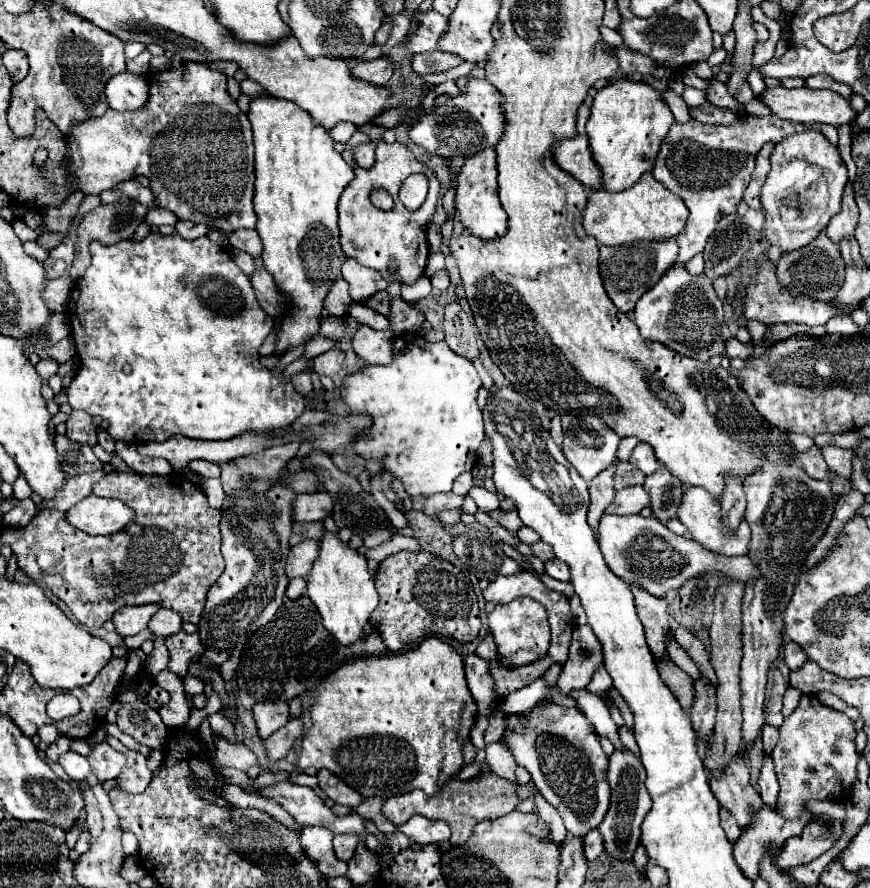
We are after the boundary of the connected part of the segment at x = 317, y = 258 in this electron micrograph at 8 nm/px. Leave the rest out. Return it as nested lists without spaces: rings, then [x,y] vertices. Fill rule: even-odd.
[[[261,95],[257,99],[251,99],[249,103],[249,111],[247,111],[247,119],[251,123],[253,129],[253,141],[255,141],[255,197],[253,197],[253,205],[255,205],[255,213],[257,213],[257,233],[263,239],[263,265],[265,269],[273,275],[275,283],[279,285],[279,289],[293,301],[293,307],[297,307],[297,313],[293,313],[293,317],[285,317],[281,319],[281,331],[279,331],[279,339],[277,339],[277,353],[283,353],[287,347],[291,345],[299,345],[305,341],[305,337],[309,337],[309,333],[317,333],[317,317],[323,311],[323,301],[331,289],[331,285],[335,283],[337,277],[341,277],[341,263],[345,259],[345,253],[341,251],[341,243],[339,243],[339,227],[337,227],[337,203],[339,197],[345,189],[345,185],[353,179],[353,169],[351,165],[341,157],[341,153],[335,151],[335,141],[329,135],[329,129],[325,129],[323,125],[317,125],[313,121],[313,117],[303,111],[299,105],[293,105],[291,101],[279,101],[267,95]]]

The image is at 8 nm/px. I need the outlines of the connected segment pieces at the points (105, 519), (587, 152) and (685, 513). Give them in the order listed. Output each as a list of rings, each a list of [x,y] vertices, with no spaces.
[[[97,495],[85,497],[67,511],[67,521],[87,535],[113,535],[133,523],[135,511],[119,501]]]
[[[577,135],[569,141],[561,141],[555,145],[555,161],[561,169],[577,177],[583,185],[597,191],[603,187],[603,173],[593,159],[589,139],[585,135]]]
[[[689,487],[685,491],[681,509],[677,513],[677,517],[681,519],[681,523],[689,529],[691,537],[695,541],[699,541],[705,549],[713,551],[713,553],[721,553],[721,555],[749,555],[749,541],[751,541],[751,529],[749,523],[743,519],[741,525],[731,531],[729,525],[723,523],[721,519],[721,505],[719,501],[703,487]]]

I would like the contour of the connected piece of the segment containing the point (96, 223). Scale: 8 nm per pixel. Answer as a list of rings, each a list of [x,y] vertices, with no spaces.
[[[121,199],[121,201],[111,203],[111,205],[99,205],[95,211],[87,213],[87,215],[83,217],[83,221],[79,223],[79,229],[77,229],[79,239],[77,239],[77,247],[75,247],[75,249],[77,249],[77,251],[75,251],[75,261],[73,261],[73,267],[71,267],[71,271],[69,271],[71,279],[77,281],[77,279],[81,279],[83,273],[87,271],[87,267],[89,267],[89,263],[91,263],[89,245],[91,245],[93,241],[97,241],[97,243],[101,241],[101,245],[113,245],[113,243],[117,243],[117,241],[129,239],[129,237],[133,235],[133,231],[141,225],[145,213],[147,213],[147,211],[143,209],[143,205],[139,205],[137,201],[129,201],[129,199]]]

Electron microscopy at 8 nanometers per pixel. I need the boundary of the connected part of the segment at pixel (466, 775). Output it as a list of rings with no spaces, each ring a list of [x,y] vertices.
[[[478,750],[475,761],[472,764],[465,766],[454,779],[467,780],[479,775],[481,764],[485,760],[485,756],[484,750]]]

